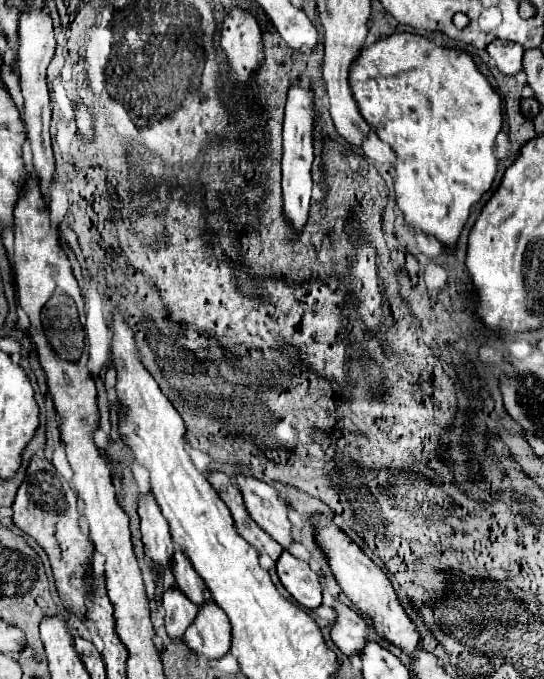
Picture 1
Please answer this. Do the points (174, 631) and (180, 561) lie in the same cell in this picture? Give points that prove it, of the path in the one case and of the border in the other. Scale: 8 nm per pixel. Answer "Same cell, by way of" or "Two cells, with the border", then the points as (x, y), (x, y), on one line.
Two cells, with the border (172, 584), (176, 584), (177, 587), (180, 588), (180, 590), (188, 598), (190, 598), (192, 602), (195, 602), (195, 605), (198, 605), (199, 607)

